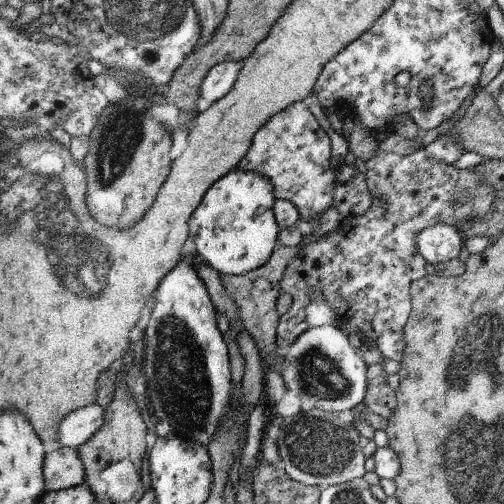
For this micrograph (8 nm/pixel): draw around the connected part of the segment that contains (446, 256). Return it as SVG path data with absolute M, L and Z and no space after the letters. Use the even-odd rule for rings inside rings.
M432 224L424 228L418 237L421 256L426 257L432 265L455 261L463 242L457 230L448 224Z

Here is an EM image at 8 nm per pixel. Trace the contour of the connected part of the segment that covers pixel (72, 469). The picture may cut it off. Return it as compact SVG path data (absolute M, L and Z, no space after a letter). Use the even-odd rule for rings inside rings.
M52 447L44 464L47 491L58 491L85 483L85 470L77 450L70 447Z

